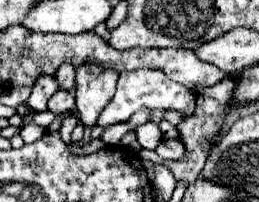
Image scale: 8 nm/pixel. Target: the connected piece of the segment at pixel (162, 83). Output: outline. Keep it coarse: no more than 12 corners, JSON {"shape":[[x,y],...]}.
{"shape":[[160,70],[120,72],[102,128],[142,108],[192,116],[196,94]]}

